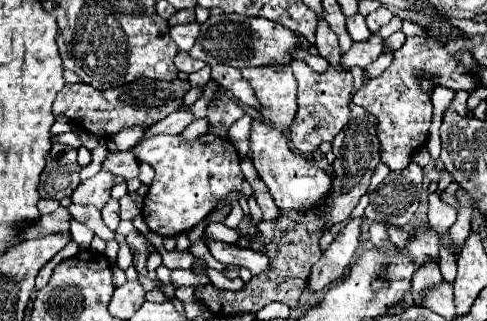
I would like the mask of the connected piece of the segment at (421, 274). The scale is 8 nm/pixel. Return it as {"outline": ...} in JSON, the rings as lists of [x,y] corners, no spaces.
{"outline":[[[433,260],[423,262],[423,264],[415,270],[415,274],[413,274],[413,290],[411,290],[411,292],[413,292],[415,304],[421,302],[421,292],[423,292],[425,288],[429,288],[429,286],[441,282],[441,280],[443,280],[443,276],[441,276],[441,272],[439,272],[437,262],[433,262]]]}

